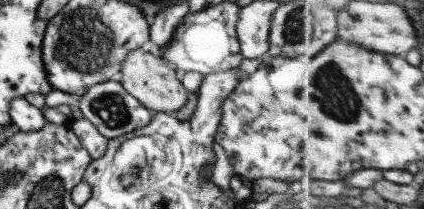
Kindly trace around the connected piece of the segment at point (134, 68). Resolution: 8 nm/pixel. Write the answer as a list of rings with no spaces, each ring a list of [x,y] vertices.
[[[141,49],[131,50],[123,59],[119,69],[121,86],[149,112],[172,114],[183,107],[187,101],[187,91],[181,85],[174,69],[161,56],[153,56]]]

